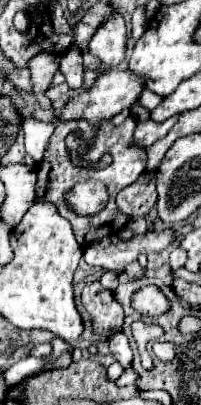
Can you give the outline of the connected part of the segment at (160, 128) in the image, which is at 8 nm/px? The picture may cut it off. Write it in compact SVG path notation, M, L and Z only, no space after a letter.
M172 116L172 118L164 120L164 122L154 122L154 120L138 122L138 126L134 130L134 144L140 146L140 148L152 146L156 140L164 138L172 130L176 120L178 120L178 116Z

